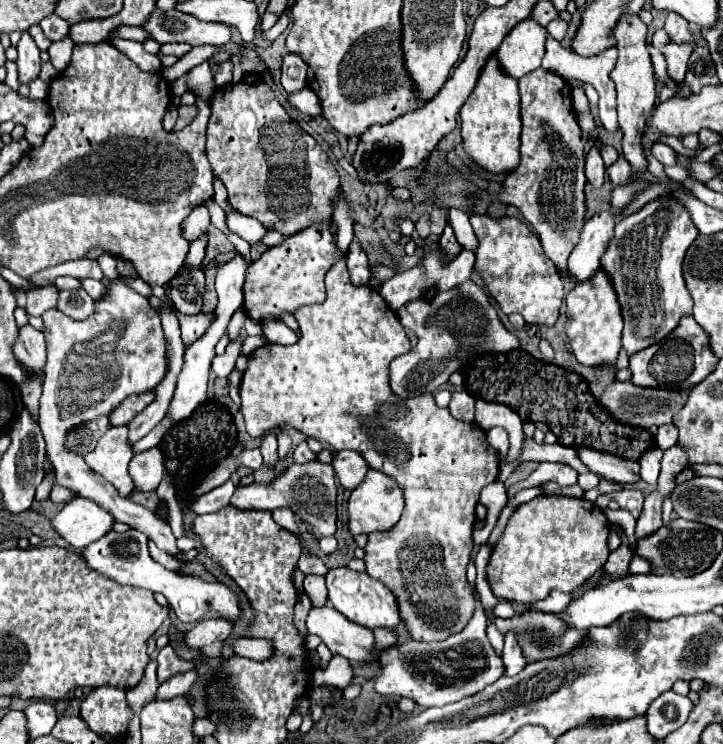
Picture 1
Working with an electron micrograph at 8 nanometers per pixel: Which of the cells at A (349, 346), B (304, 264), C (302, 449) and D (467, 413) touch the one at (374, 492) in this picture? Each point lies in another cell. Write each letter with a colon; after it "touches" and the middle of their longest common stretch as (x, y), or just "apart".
A: touches (402, 494)
B: apart
C: apart
D: apart

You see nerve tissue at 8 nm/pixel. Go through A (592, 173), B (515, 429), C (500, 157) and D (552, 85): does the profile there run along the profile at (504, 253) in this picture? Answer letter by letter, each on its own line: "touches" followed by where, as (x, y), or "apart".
A: apart
B: apart
C: apart
D: touches (543, 247)

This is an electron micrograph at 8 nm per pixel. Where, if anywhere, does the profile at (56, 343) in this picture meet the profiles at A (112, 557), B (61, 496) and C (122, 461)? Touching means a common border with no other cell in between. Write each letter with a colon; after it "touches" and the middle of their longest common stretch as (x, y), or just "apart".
A: touches (140, 532)
B: touches (65, 486)
C: touches (104, 478)

